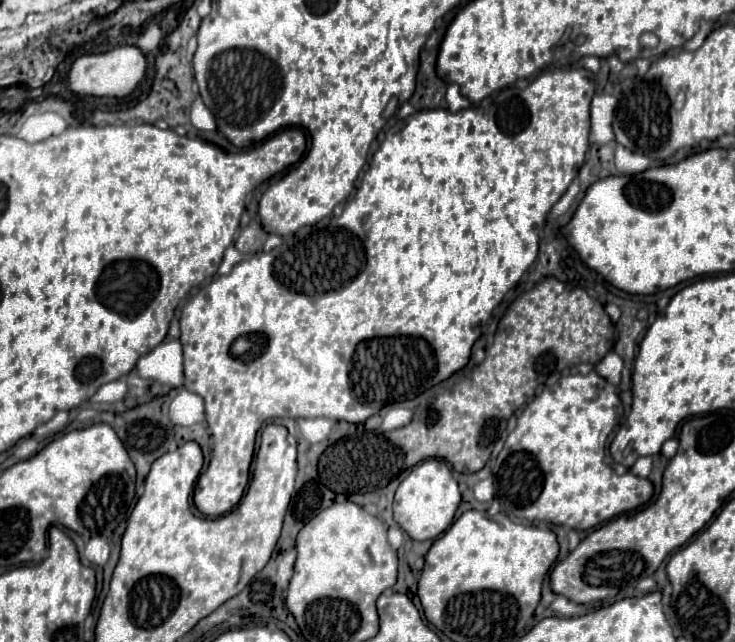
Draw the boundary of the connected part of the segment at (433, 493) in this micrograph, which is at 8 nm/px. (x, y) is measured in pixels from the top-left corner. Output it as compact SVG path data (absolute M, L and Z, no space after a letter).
M427 459L419 463L399 485L395 493L393 511L395 511L395 521L401 525L403 531L407 531L411 539L425 541L425 539L437 539L453 523L459 503L461 503L459 485L451 475L449 465L443 459Z

